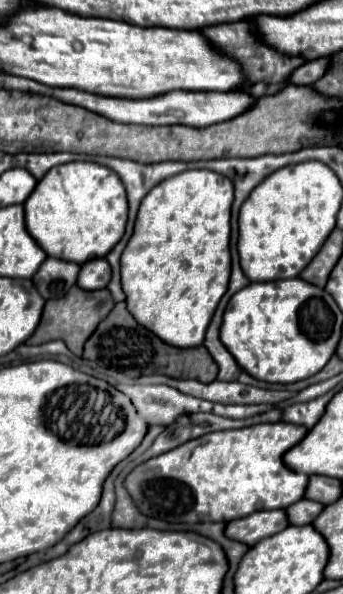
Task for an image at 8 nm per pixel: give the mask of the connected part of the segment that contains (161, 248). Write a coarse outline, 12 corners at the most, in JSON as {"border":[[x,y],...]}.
{"border":[[163,179],[121,255],[127,311],[203,345],[231,275],[229,179]]}

